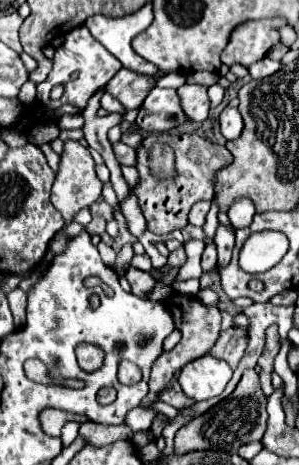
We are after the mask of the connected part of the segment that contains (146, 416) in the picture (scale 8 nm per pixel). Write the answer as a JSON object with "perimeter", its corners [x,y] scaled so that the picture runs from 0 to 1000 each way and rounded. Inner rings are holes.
{"perimeter":[[[452,875],[425,888],[425,910],[418,914],[438,927],[478,927],[478,923],[498,923],[512,897],[518,897],[518,884],[485,880],[485,875]]]}

